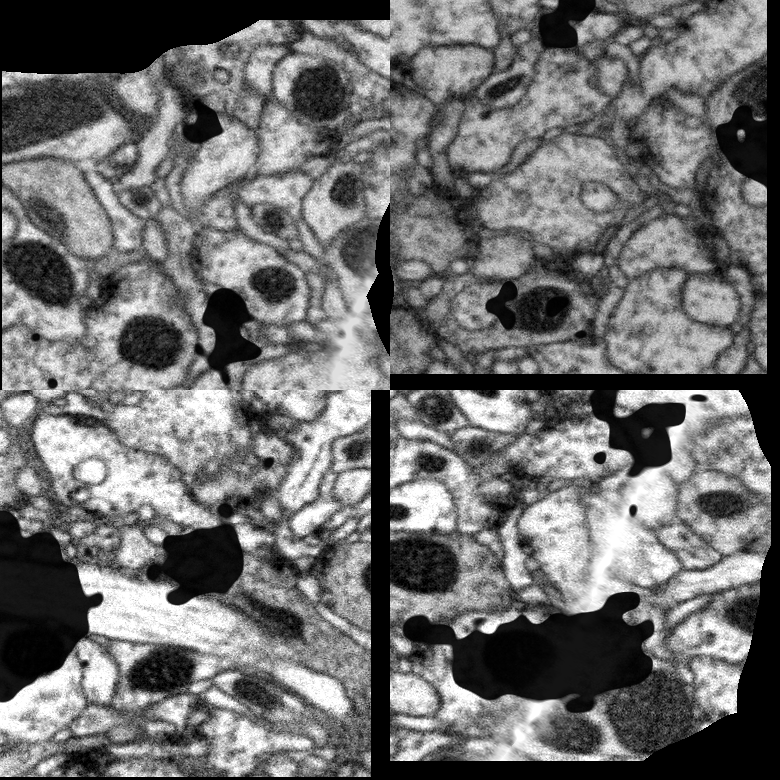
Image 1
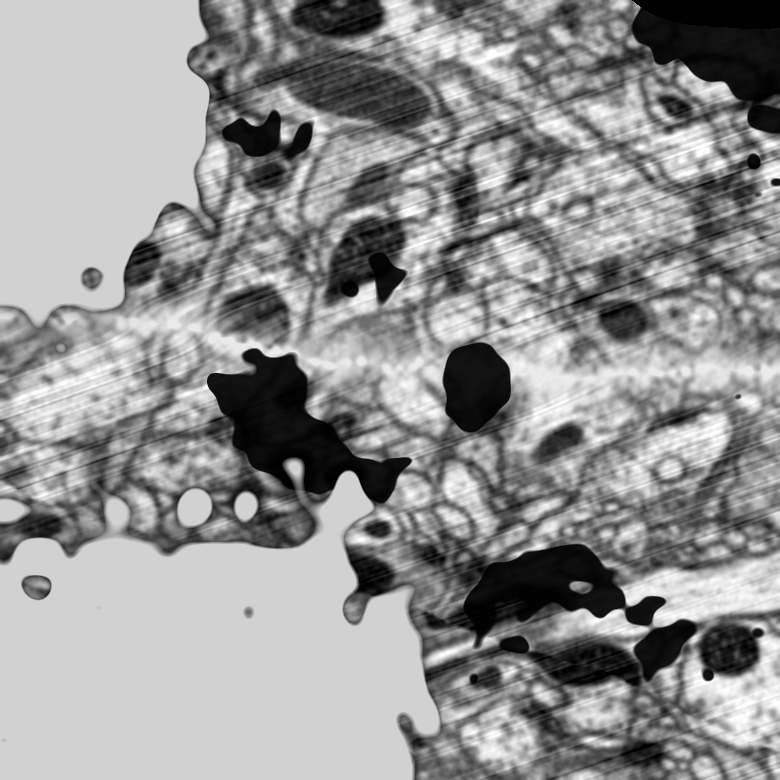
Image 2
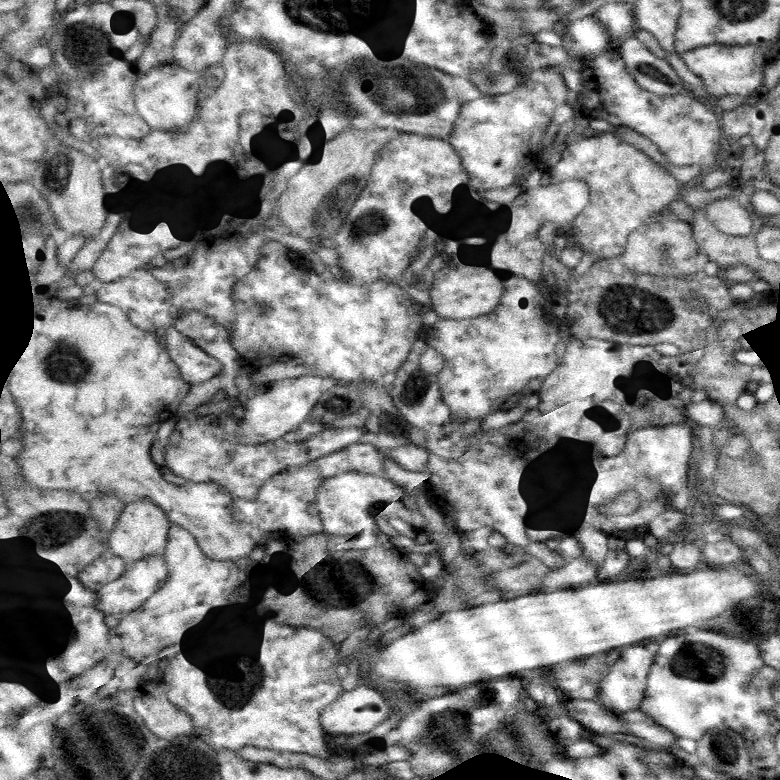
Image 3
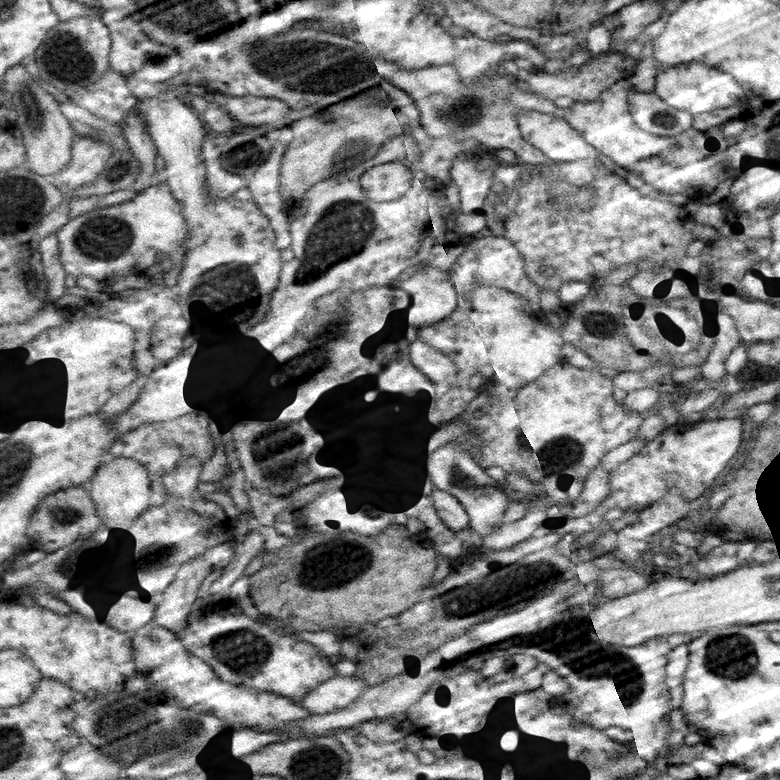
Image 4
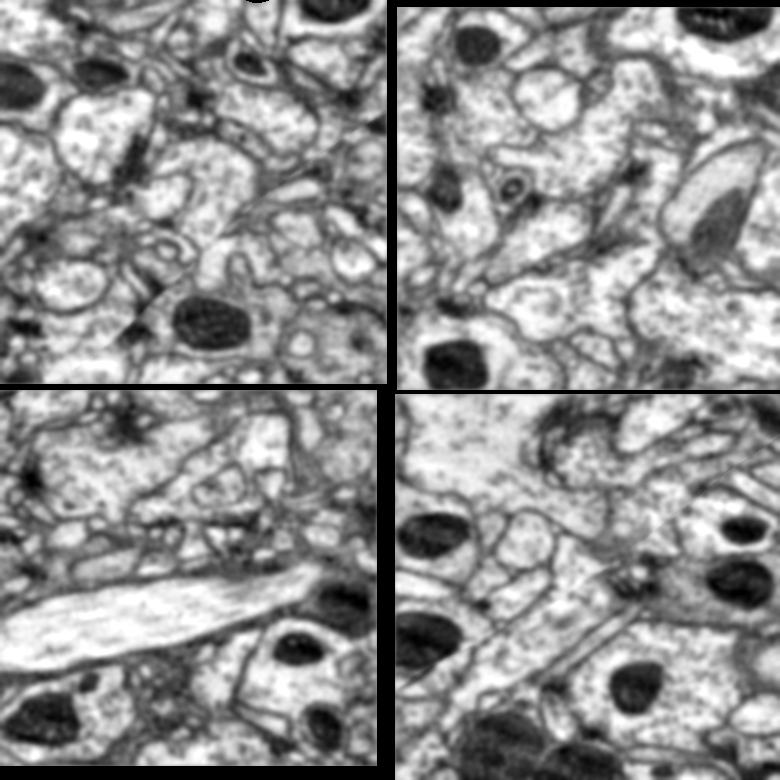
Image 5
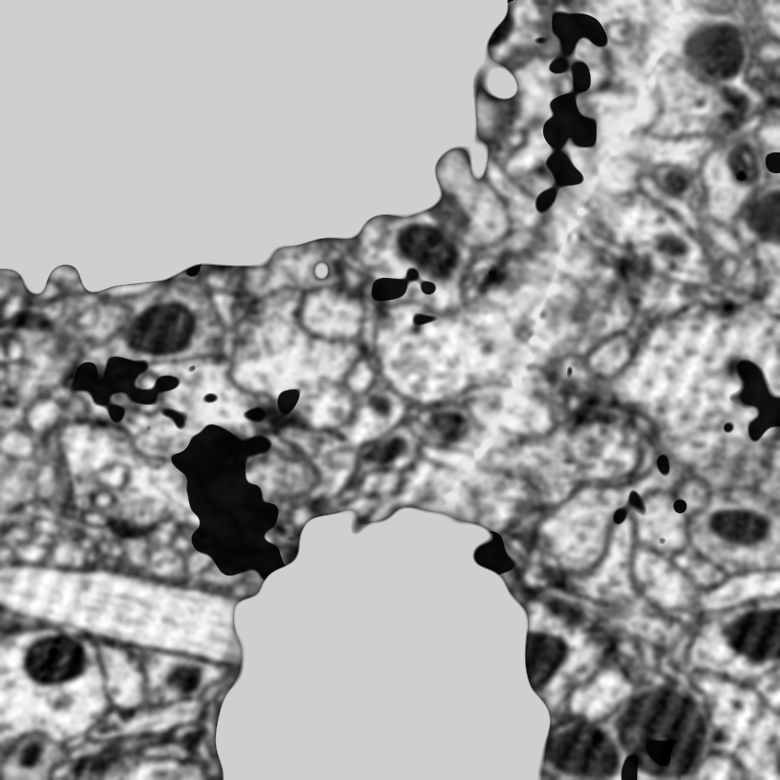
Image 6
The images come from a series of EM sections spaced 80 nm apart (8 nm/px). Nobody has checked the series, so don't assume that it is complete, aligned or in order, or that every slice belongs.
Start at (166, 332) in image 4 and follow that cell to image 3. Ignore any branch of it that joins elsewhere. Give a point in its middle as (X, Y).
(196, 367)

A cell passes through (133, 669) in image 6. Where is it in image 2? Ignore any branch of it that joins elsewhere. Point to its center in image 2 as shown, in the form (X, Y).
(666, 673)

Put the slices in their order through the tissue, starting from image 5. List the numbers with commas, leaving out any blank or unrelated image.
5, 3, 6, 1, 2, 4

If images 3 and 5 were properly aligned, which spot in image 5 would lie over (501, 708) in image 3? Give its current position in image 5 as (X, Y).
(104, 693)

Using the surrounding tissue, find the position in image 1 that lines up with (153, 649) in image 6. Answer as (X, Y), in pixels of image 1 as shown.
(132, 645)

